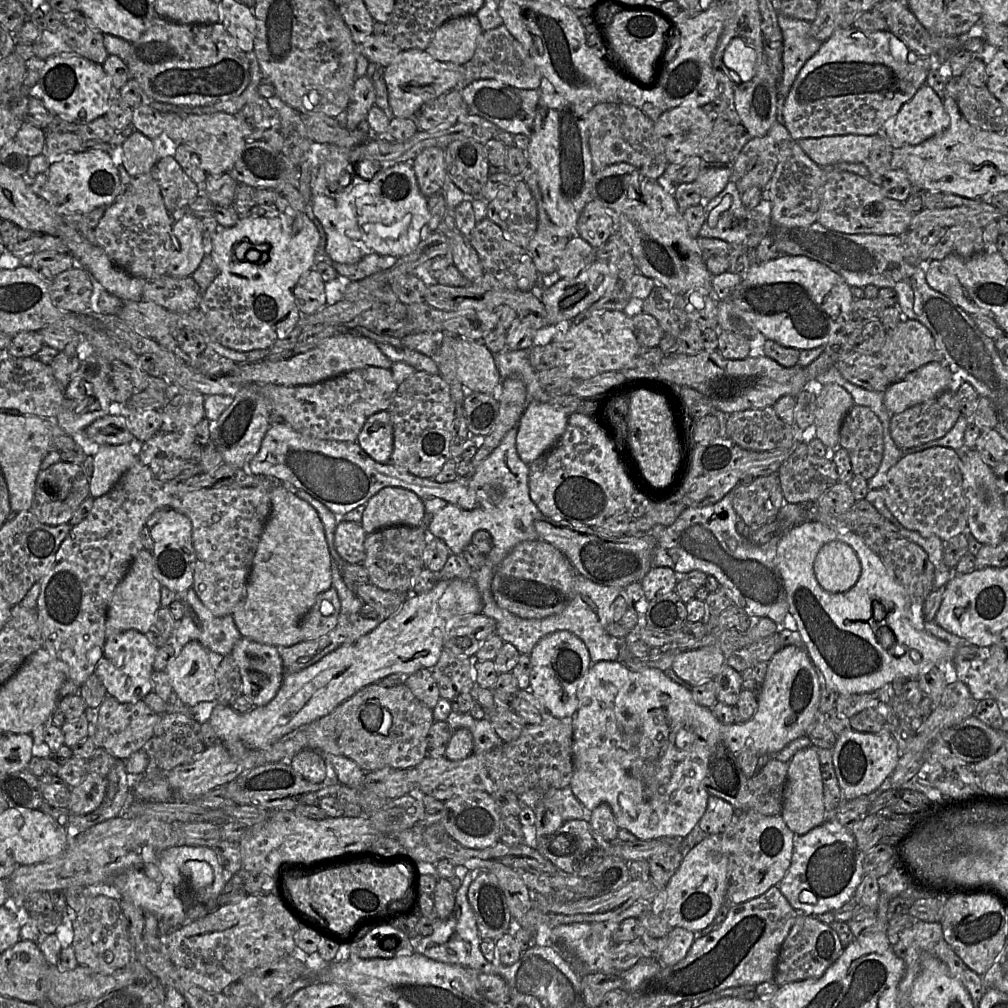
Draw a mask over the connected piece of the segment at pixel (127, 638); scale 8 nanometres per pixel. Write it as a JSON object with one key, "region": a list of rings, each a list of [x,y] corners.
{"region":[[[126,630],[106,637],[103,654],[97,662],[96,674],[106,688],[107,694],[122,703],[134,703],[142,700],[153,690],[151,673],[157,653],[155,646],[143,633]]]}

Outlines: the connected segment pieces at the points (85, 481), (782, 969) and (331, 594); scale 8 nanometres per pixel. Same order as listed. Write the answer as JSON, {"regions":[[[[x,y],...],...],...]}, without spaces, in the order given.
{"regions":[[[[59,461],[45,470],[40,470],[30,510],[41,523],[57,526],[69,523],[78,506],[89,496],[90,481],[82,466]]],[[[799,914],[781,946],[773,981],[782,986],[795,981],[820,978],[840,957],[843,949],[838,934],[830,925],[813,916]]],[[[333,587],[320,594],[314,606],[301,619],[303,641],[316,640],[331,632],[337,625],[340,609],[340,600]]]]}

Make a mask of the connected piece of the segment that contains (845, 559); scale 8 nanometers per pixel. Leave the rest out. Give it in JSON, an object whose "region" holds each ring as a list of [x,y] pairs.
{"region":[[[834,540],[824,544],[818,551],[814,572],[824,590],[830,593],[844,593],[858,581],[861,564],[849,545]]]}

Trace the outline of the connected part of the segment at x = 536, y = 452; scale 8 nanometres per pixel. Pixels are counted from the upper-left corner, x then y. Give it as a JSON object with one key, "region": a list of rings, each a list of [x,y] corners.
{"region":[[[550,401],[529,402],[517,424],[516,449],[527,465],[548,451],[564,433],[569,415]]]}

